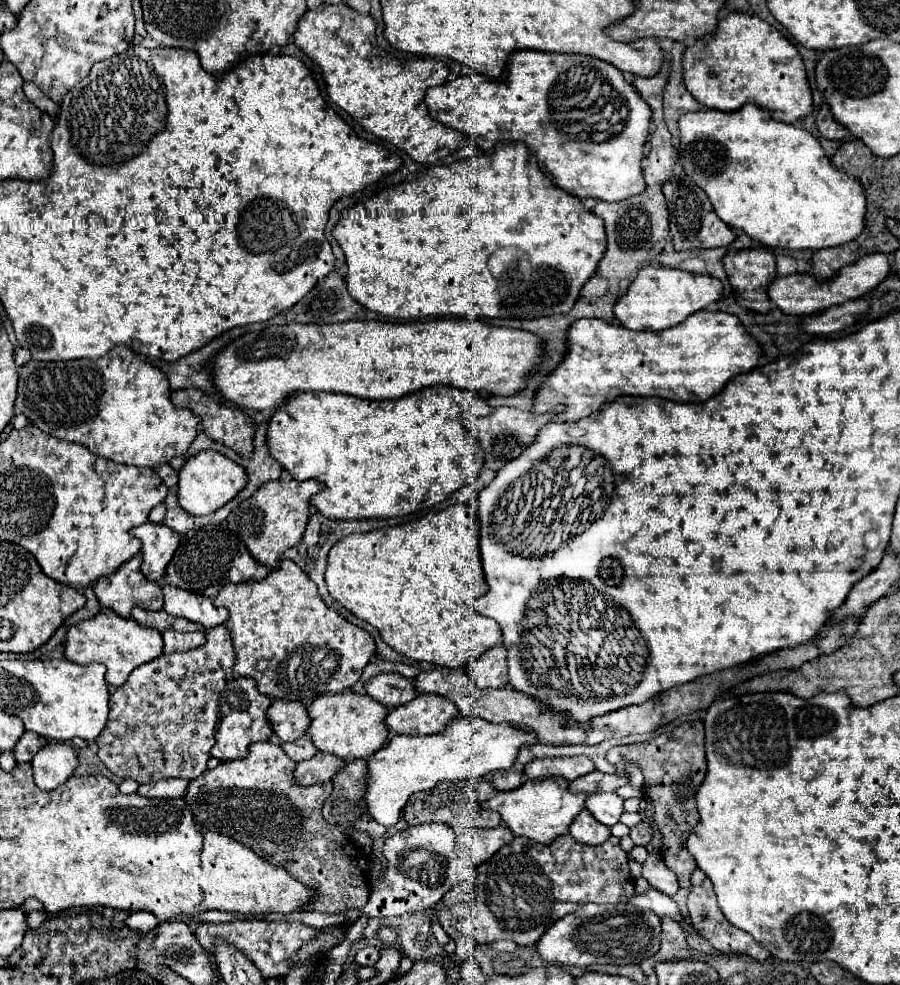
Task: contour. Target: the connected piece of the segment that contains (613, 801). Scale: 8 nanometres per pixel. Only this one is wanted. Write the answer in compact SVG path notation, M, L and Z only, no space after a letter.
M599 792L599 794L591 794L587 796L585 802L587 810L591 810L591 814L605 826L613 826L619 822L621 814L623 814L623 798L617 796L615 792Z

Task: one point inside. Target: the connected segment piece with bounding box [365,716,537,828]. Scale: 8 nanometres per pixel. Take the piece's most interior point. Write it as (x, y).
(468, 748)

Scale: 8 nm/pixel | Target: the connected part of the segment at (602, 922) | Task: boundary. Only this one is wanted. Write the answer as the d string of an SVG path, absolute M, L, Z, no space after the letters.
M587 904L579 910L559 918L547 934L535 944L543 960L563 966L591 966L591 964L641 964L655 956L661 944L661 918L651 910L635 908L633 904Z

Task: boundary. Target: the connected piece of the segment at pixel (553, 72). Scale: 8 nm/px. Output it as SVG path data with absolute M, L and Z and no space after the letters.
M519 50L509 56L505 78L487 78L477 72L461 76L427 90L425 104L431 118L465 132L466 137L473 136L477 146L485 152L493 152L495 144L501 140L523 142L551 174L553 182L581 200L597 198L621 202L645 190L641 160L651 124L651 108L615 66L599 58Z

